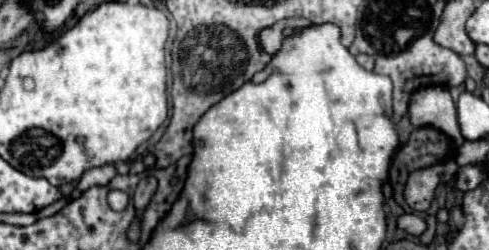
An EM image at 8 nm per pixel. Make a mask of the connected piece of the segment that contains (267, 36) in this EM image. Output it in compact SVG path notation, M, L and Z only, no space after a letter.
M287 18L287 20L279 20L277 24L265 28L259 32L259 40L261 40L261 46L267 54L275 54L279 48L281 48L281 34L283 34L283 28L287 26L309 26L311 22L309 20L303 20L303 18Z

